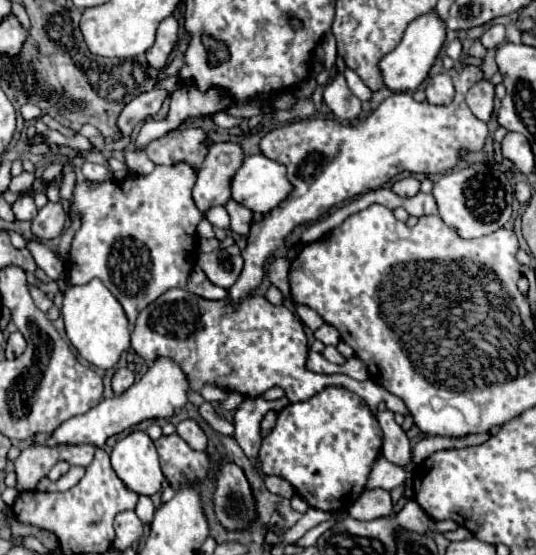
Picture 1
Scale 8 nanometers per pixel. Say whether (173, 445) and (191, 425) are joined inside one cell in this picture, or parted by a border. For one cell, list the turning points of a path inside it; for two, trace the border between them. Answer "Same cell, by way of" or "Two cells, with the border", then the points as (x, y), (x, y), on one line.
Two cells, with the border (176, 433), (193, 450), (205, 451)

